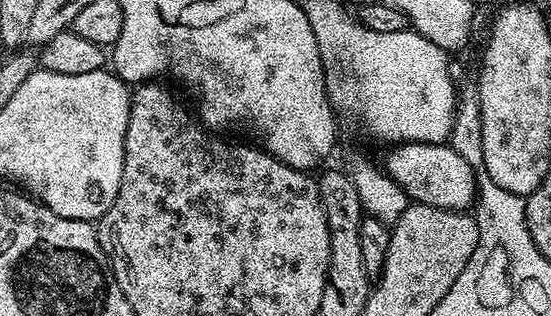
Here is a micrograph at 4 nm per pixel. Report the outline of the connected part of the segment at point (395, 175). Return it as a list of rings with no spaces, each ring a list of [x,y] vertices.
[[[410,141],[394,144],[390,149],[393,150],[385,157],[384,172],[416,204],[458,211],[468,210],[474,204],[477,173],[448,143],[429,145],[426,141]]]

